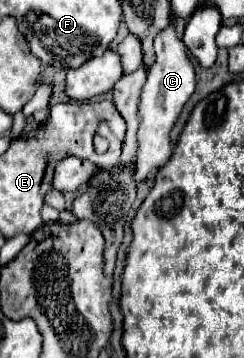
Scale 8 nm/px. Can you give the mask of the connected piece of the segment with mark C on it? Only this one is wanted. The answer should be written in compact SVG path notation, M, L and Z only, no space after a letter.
M173 21L155 37L155 63L149 69L149 77L145 87L141 89L139 97L139 129L137 129L137 161L135 161L135 171L133 171L133 181L135 185L143 183L151 173L159 171L171 157L171 129L185 107L185 103L191 99L195 91L195 69L187 57L187 49L183 41L175 33Z

